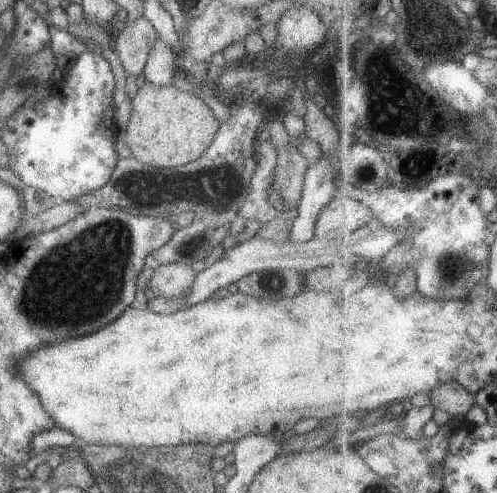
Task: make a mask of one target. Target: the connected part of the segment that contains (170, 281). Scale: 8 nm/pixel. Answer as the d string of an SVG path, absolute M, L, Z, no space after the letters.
M168 258L153 270L149 288L155 297L176 297L191 286L195 267L181 264L175 258Z

